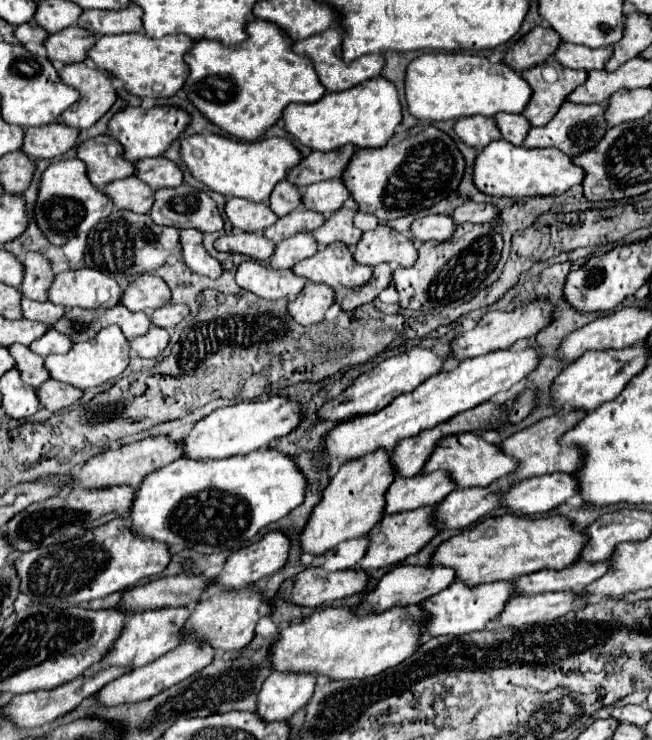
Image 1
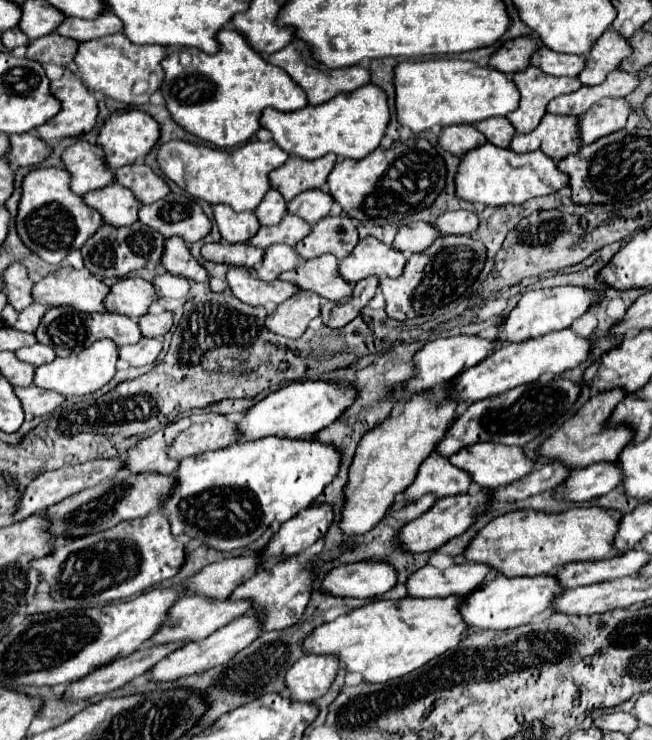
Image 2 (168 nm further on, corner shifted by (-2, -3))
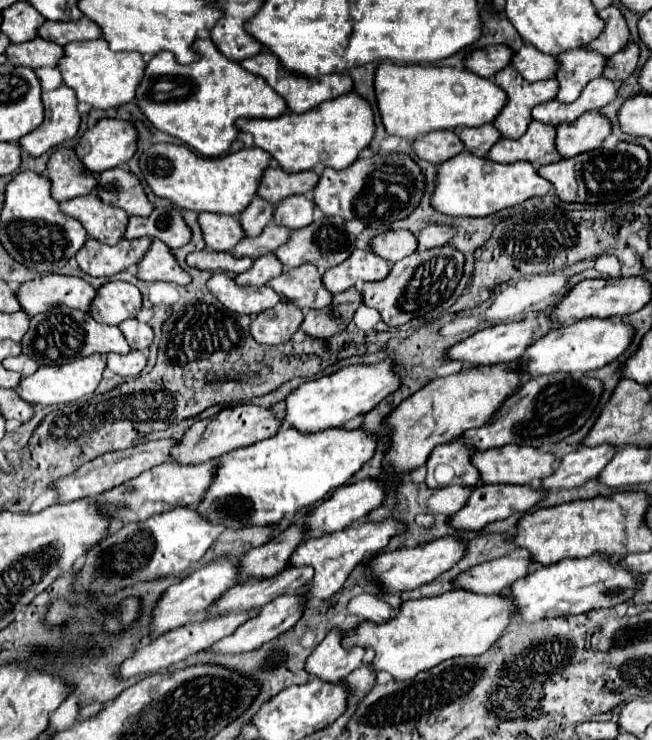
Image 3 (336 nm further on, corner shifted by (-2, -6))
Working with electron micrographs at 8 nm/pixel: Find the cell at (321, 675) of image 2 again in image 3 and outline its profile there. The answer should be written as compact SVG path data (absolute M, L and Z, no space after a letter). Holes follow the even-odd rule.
M330 630L326 638L310 654L306 670L310 672L310 676L322 678L324 682L340 682L352 670L362 666L364 656L366 656L366 650L358 646L344 650L342 632Z

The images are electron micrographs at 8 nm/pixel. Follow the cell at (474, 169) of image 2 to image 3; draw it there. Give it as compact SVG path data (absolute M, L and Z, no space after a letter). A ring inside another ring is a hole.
M470 152L452 156L448 162L442 162L436 172L434 192L430 206L446 216L472 216L484 218L504 208L522 204L532 196L544 196L550 190L550 182L544 180L530 162L498 164L488 158L478 158Z

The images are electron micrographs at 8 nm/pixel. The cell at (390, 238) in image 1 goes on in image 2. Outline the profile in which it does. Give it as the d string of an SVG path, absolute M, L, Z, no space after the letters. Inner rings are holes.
M376 237L360 239L358 247L354 247L352 255L340 261L340 275L348 283L358 283L364 277L398 277L404 271L406 257L400 255L394 247L378 241Z

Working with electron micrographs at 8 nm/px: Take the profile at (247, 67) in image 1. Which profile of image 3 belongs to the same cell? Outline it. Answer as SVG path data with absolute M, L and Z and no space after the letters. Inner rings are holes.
M198 38L192 44L200 60L192 64L178 64L174 54L160 52L144 68L144 78L136 88L136 104L148 122L196 150L198 154L212 158L228 152L236 140L236 118L276 118L286 112L284 98L258 76L248 74L236 62L224 58L210 38Z

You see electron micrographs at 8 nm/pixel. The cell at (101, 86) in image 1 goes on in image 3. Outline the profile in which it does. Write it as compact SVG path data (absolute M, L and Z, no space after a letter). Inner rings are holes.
M60 86L52 92L42 92L44 122L30 134L18 140L22 152L30 156L40 156L54 146L76 136L80 128L78 100L68 86Z

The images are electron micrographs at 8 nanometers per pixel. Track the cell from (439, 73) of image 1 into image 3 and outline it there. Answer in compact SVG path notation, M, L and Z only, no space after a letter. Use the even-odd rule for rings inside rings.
M380 62L374 74L374 92L386 132L408 140L416 140L434 130L488 124L506 104L504 90L500 90L492 80L470 70L446 66L402 66L394 62Z

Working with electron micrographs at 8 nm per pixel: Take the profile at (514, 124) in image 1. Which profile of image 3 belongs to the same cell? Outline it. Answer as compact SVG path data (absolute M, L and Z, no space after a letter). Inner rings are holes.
M484 124L478 128L468 128L468 126L456 126L454 128L456 136L464 142L466 150L478 156L484 156L492 144L500 140L500 132L492 124Z

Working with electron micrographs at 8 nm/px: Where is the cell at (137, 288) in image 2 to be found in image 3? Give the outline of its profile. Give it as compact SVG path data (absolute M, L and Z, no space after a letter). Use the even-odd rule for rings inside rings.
M106 282L96 290L96 298L88 308L90 316L104 324L118 326L142 308L142 294L128 282Z

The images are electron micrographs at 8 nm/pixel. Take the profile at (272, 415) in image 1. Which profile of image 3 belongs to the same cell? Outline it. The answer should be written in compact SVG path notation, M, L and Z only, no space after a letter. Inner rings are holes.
M392 358L374 364L356 364L344 366L330 376L322 376L318 380L310 380L300 384L286 398L286 422L292 424L300 432L318 432L332 426L342 426L358 414L370 412L378 406L386 396L396 392L402 386L402 378L396 374L396 364Z

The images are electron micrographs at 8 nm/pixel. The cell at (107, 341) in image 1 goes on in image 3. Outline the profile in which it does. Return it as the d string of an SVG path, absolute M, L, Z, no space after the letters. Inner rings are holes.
M92 354L74 362L68 362L64 366L40 366L32 376L26 376L18 384L18 394L28 404L42 404L42 406L54 406L54 404L66 404L74 402L86 394L92 394L96 386L102 380L102 372L106 368L106 360L100 354Z

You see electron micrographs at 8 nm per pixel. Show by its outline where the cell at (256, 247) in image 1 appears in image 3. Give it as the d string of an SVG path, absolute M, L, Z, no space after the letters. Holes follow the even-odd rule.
M200 250L186 256L186 264L198 270L210 270L210 272L246 272L252 266L252 258L234 258L230 252L212 252L212 250Z

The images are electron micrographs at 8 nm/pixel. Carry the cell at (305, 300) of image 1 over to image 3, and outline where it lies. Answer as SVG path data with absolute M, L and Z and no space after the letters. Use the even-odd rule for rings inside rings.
M278 302L274 308L260 312L252 320L250 334L260 344L284 344L300 328L302 320L304 316L296 306Z

